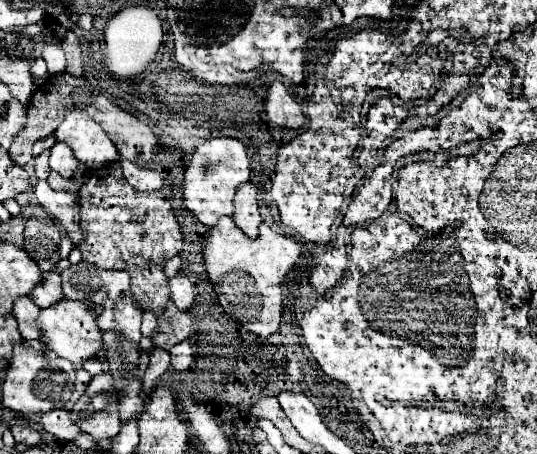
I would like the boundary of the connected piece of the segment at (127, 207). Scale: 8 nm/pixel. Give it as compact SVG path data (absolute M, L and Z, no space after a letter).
M118 161L90 171L78 197L80 227L84 231L84 241L78 245L82 259L100 265L102 269L128 271L132 295L140 307L144 311L152 311L156 317L164 313L170 299L164 263L176 257L184 247L184 237L170 201L160 193L134 191L126 183Z

